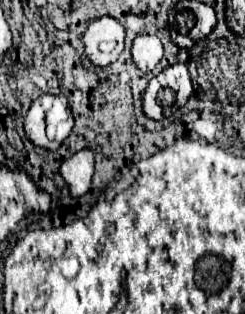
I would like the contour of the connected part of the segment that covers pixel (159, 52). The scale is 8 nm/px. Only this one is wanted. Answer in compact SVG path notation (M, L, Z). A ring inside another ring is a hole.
M141 34L133 40L131 52L137 68L141 68L143 72L151 72L157 66L157 62L163 58L163 44L157 36Z

